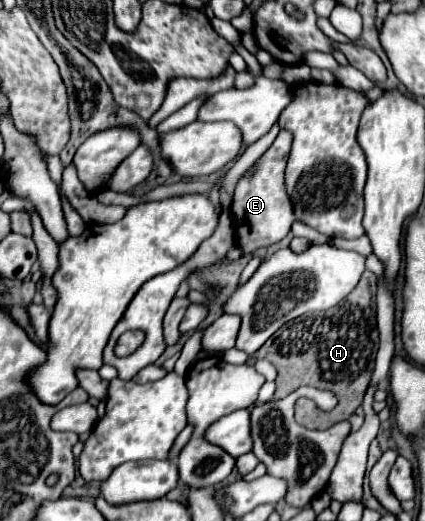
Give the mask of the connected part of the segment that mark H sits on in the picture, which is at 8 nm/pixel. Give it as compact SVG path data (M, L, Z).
M366 270L358 286L338 306L310 318L314 324L308 324L308 314L290 320L288 324L280 326L254 356L250 356L250 362L264 358L270 360L278 370L276 392L270 400L280 400L300 386L314 386L330 390L338 396L338 406L332 410L332 418L326 418L326 422L334 424L338 420L348 420L354 414L366 394L374 368L372 358L376 358L378 352L376 304L370 290L370 276L374 274Z

